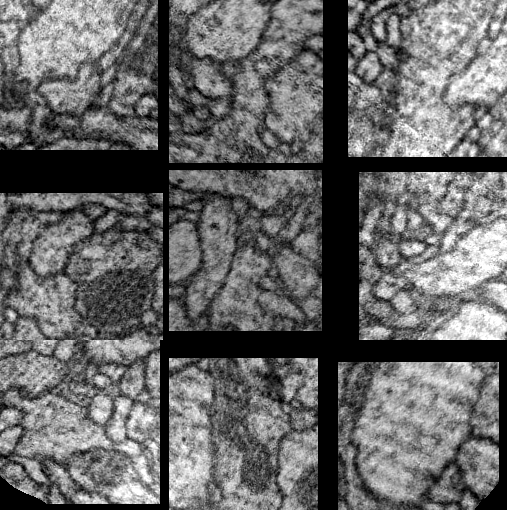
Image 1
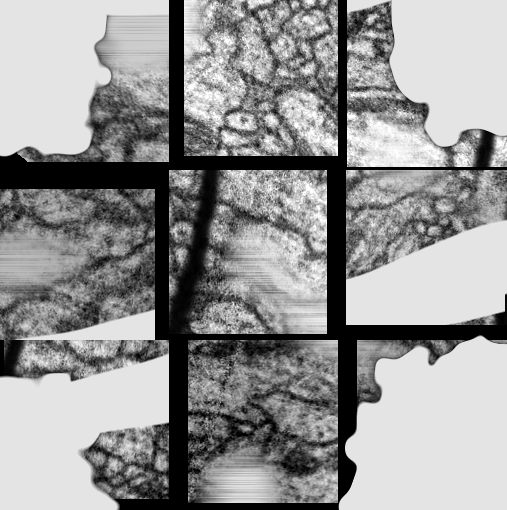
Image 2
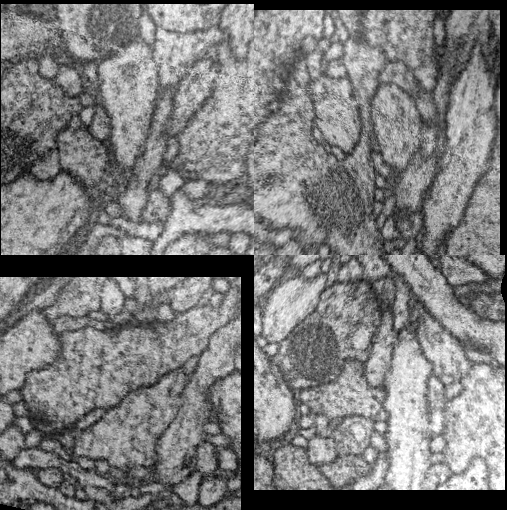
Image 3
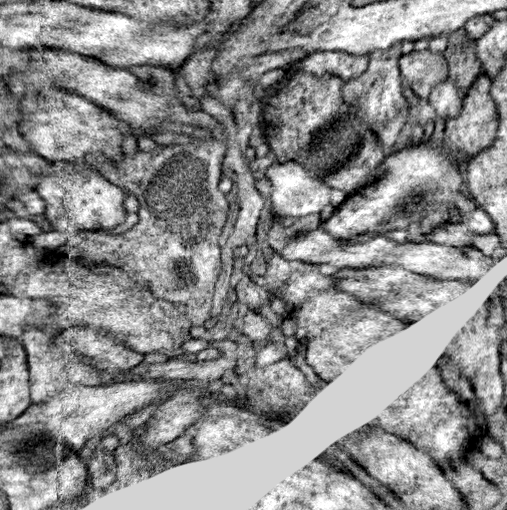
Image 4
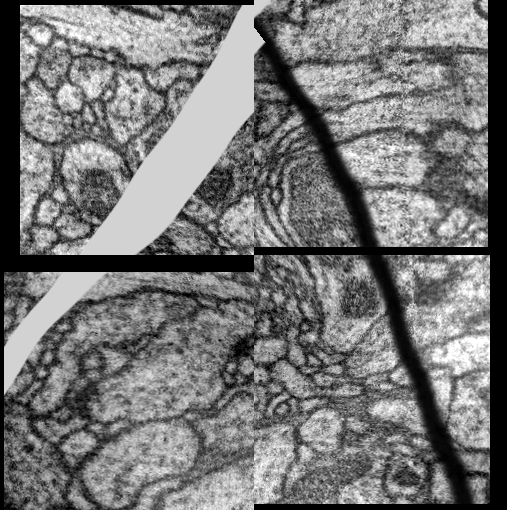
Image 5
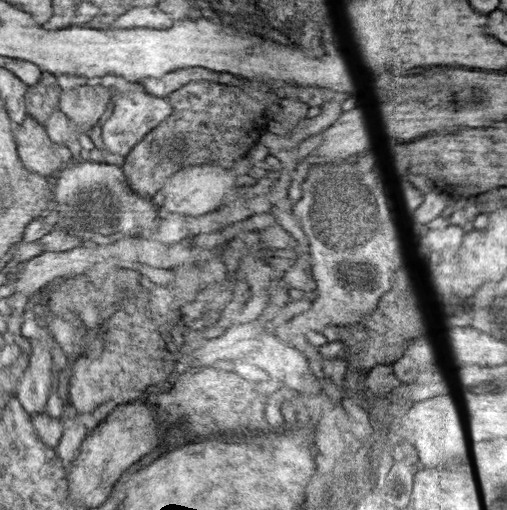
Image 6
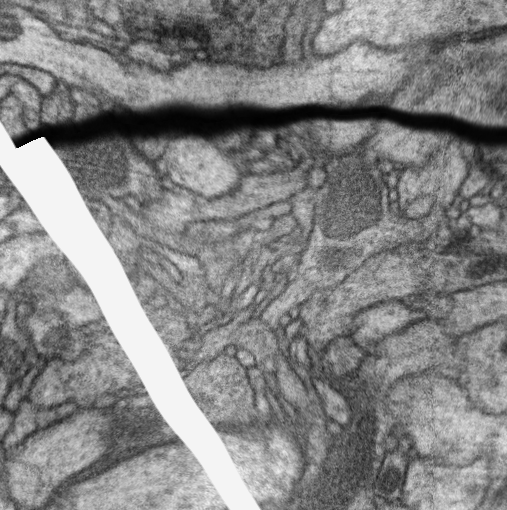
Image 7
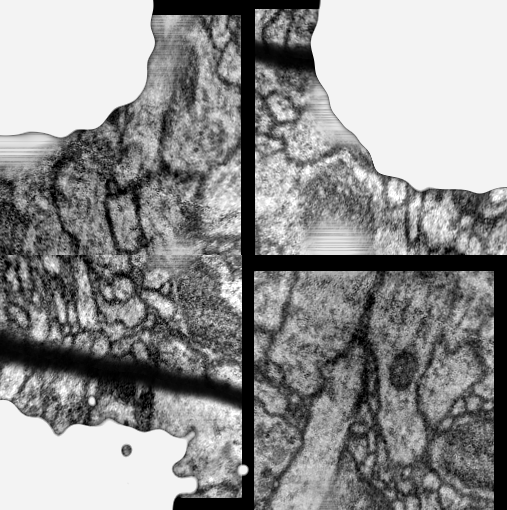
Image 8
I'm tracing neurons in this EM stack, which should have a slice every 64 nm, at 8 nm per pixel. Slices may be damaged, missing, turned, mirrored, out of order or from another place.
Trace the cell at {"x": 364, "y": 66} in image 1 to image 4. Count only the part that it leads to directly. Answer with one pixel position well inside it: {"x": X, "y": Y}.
{"x": 29, "y": 228}

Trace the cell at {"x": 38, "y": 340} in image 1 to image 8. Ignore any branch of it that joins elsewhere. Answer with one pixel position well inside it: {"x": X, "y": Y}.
{"x": 280, "y": 106}

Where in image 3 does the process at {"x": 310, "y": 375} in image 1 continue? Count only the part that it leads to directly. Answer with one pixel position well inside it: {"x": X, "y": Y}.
{"x": 78, "y": 297}

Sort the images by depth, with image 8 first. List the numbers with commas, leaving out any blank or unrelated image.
8, 7, 6, 5, 4, 3, 2, 1

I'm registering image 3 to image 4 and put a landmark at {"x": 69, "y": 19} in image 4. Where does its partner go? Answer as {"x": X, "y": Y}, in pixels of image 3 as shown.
{"x": 460, "y": 184}

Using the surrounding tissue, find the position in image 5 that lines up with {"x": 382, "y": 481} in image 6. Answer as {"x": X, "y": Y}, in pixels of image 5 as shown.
{"x": 377, "y": 465}

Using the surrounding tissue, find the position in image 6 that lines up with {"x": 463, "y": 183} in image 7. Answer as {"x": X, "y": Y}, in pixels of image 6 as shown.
{"x": 419, "y": 207}

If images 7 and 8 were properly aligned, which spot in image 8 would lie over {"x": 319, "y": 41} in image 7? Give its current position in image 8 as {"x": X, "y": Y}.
{"x": 302, "y": 392}

